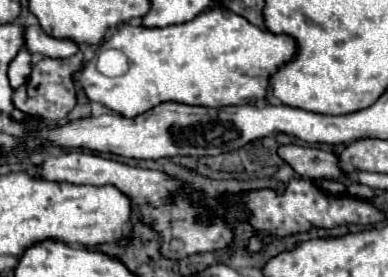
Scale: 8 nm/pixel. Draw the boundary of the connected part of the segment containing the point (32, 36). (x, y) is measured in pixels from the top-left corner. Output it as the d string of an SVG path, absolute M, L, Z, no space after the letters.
M26 26L24 28L24 48L30 54L42 54L48 58L68 58L78 52L76 42L52 38L40 26Z

